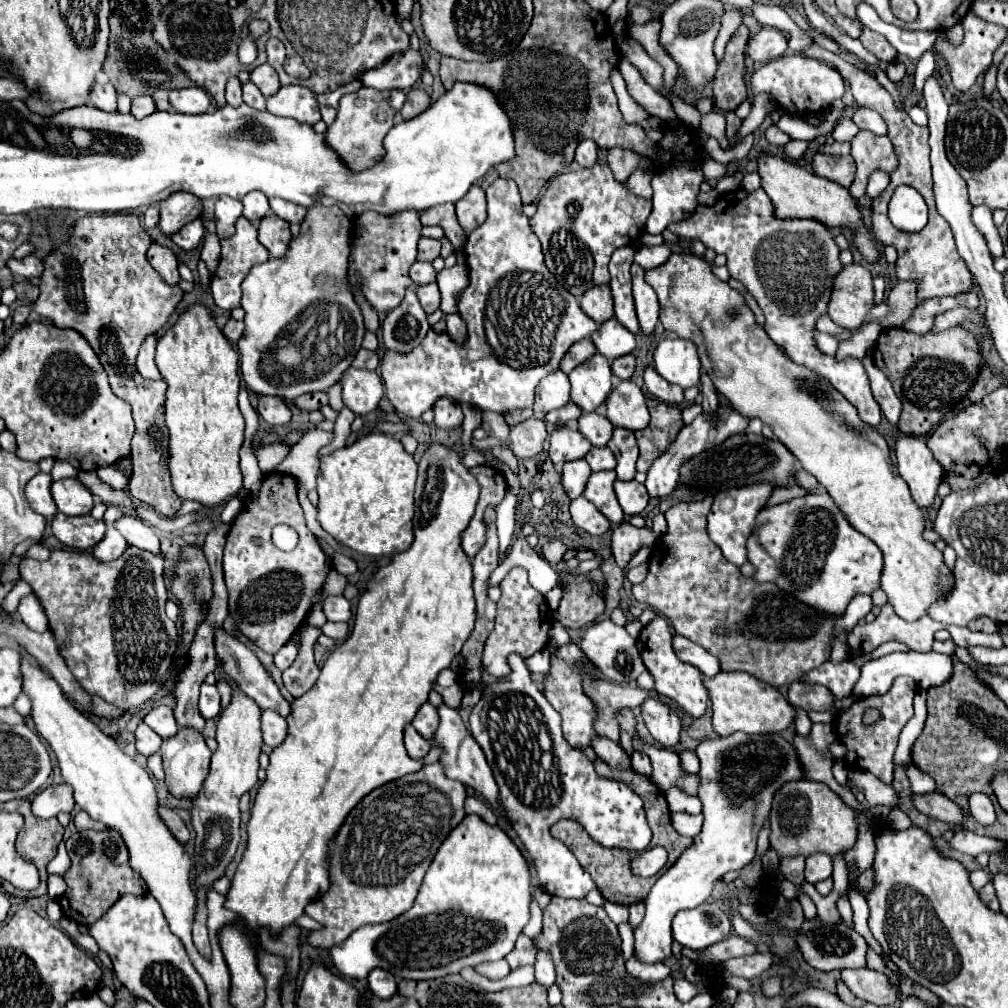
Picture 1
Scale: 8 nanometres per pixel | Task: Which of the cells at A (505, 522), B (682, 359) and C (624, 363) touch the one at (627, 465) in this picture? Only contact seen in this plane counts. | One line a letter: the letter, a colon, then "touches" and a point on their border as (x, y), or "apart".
A: apart
B: apart
C: apart

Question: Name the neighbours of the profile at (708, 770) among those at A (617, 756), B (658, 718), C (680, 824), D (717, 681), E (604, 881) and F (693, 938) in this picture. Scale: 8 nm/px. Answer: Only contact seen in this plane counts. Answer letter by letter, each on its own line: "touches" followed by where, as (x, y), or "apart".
A: apart
B: apart
C: touches (701, 825)
D: touches (748, 733)
E: touches (651, 888)
F: touches (678, 912)

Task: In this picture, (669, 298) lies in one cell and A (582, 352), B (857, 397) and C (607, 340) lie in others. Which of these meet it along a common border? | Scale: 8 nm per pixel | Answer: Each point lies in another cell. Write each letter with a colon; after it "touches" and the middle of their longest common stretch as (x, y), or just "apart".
A: apart
B: touches (831, 386)
C: apart

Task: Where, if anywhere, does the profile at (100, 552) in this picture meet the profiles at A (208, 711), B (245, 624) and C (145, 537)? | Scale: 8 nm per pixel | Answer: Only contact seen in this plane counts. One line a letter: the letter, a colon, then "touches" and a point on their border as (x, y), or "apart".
A: apart
B: apart
C: touches (121, 534)

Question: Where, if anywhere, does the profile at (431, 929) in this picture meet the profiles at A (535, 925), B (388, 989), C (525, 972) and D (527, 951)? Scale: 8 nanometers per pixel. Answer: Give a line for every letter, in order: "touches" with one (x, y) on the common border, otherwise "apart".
A: touches (530, 915)
B: touches (385, 970)
C: touches (465, 967)
D: touches (514, 945)

